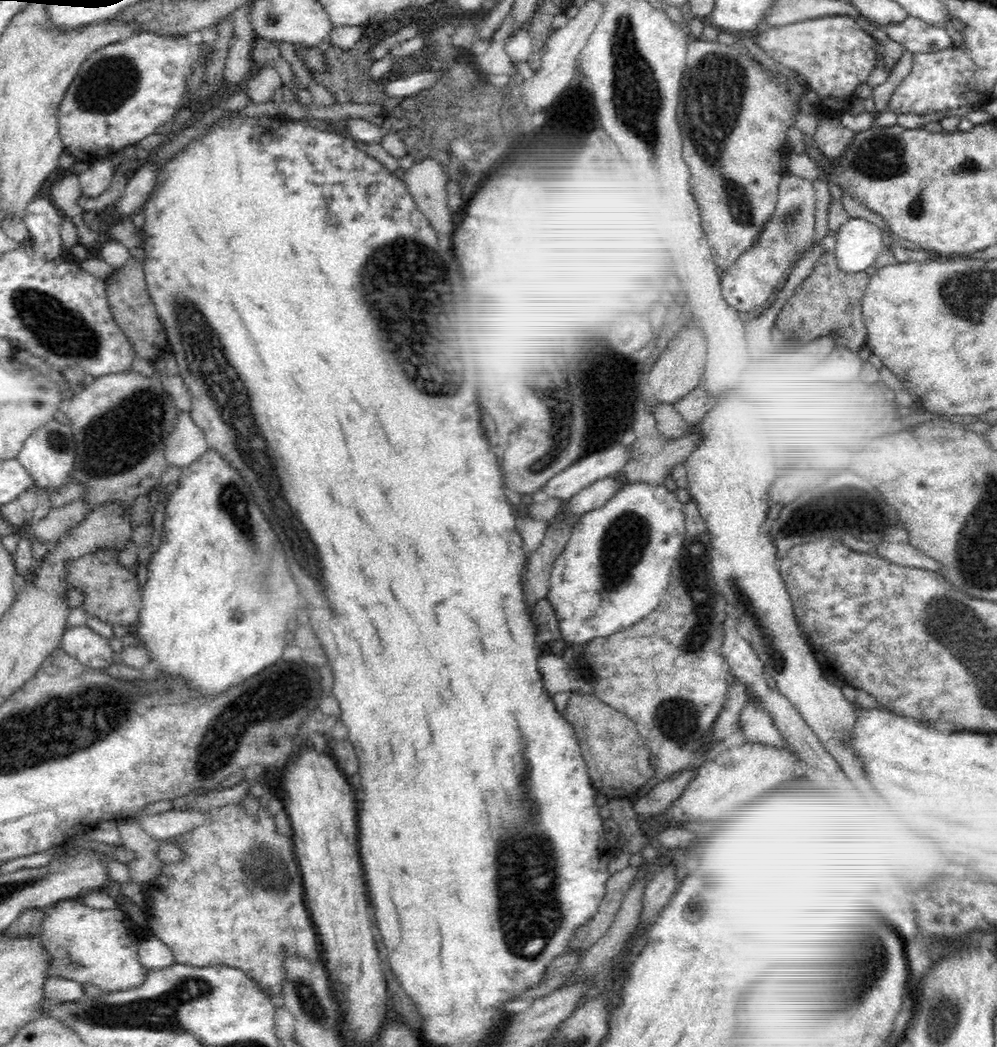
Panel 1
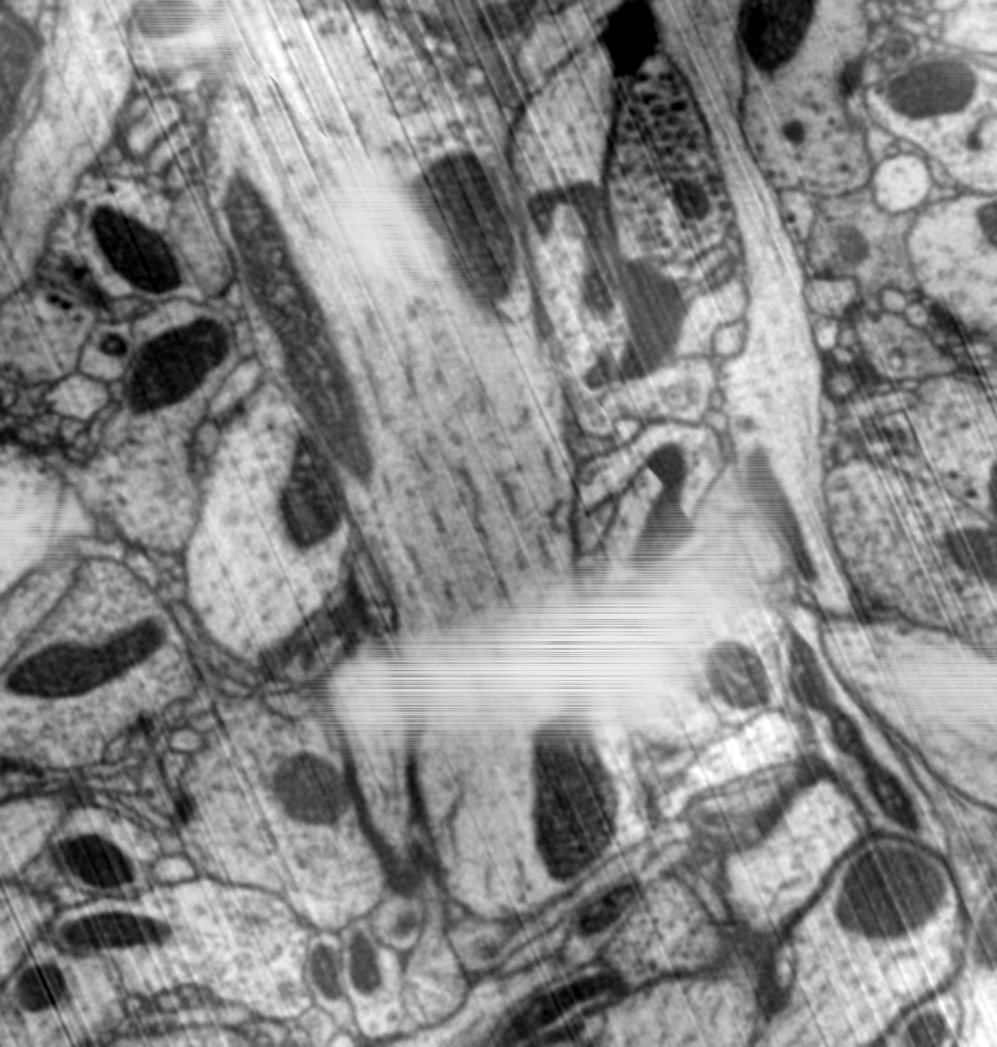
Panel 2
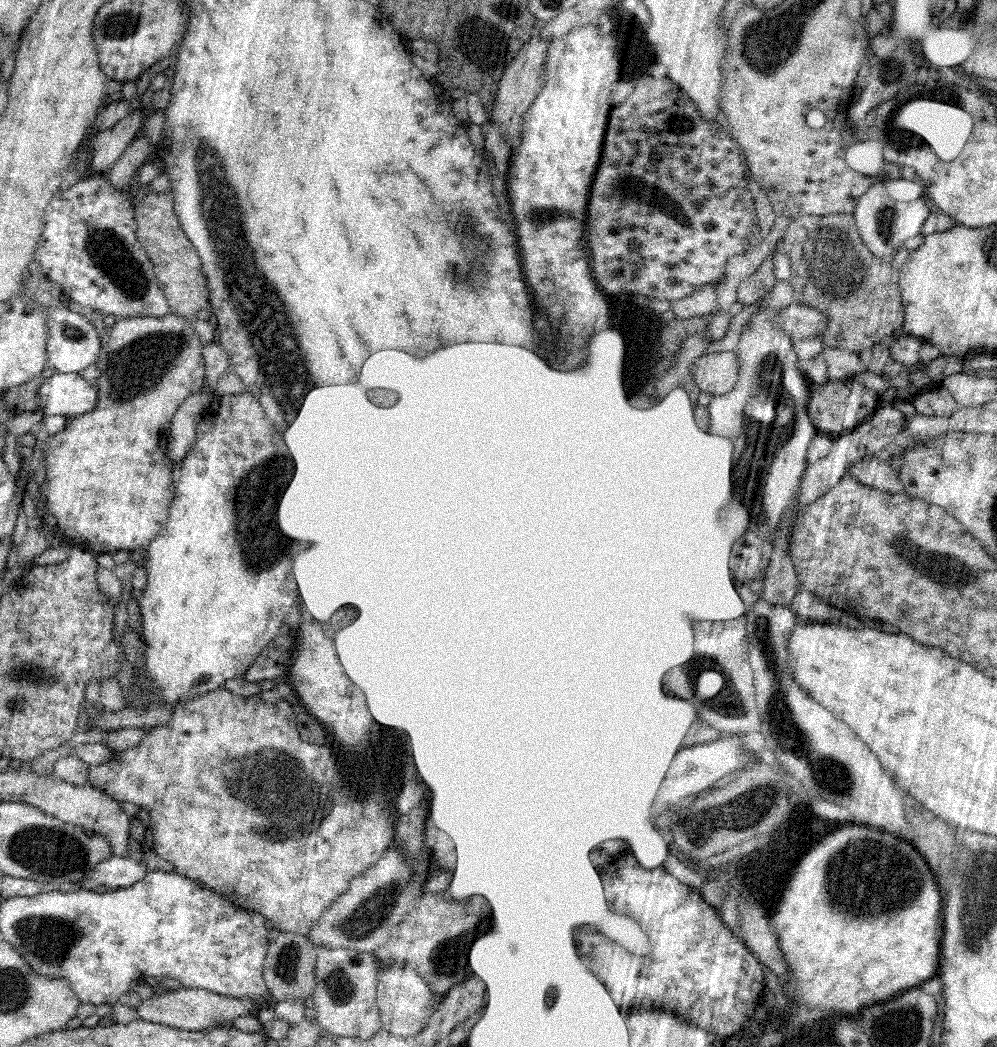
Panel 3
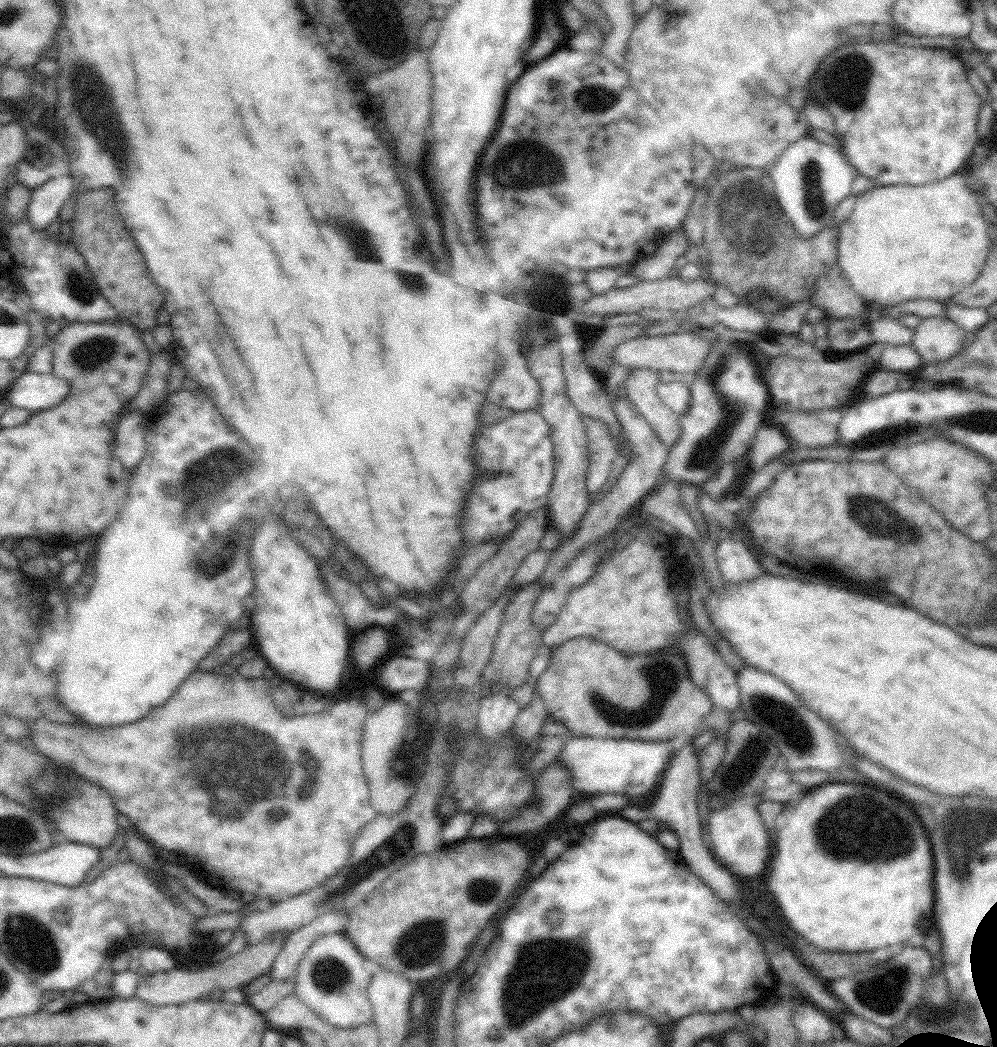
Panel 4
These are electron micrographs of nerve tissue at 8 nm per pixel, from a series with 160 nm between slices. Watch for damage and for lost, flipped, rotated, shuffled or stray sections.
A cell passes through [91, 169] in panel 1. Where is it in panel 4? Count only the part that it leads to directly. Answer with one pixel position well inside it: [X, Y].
[5, 145]

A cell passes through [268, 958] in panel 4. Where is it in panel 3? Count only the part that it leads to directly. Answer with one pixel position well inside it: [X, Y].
[196, 1010]

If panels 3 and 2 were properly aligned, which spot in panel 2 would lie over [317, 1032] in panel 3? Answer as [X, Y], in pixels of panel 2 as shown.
[351, 1025]

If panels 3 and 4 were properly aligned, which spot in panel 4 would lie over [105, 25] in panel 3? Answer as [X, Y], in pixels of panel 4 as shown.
[8, 18]

